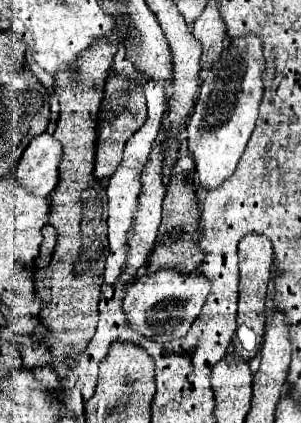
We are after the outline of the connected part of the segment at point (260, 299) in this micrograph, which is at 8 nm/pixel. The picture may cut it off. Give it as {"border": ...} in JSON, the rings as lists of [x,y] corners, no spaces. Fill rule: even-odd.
{"border":[[[248,233],[240,245],[238,245],[238,257],[240,257],[240,299],[238,299],[238,319],[246,327],[250,327],[258,341],[264,337],[264,325],[266,325],[266,295],[268,295],[268,281],[272,271],[272,243],[264,235]]]}

